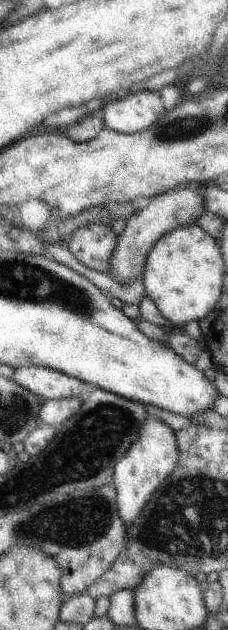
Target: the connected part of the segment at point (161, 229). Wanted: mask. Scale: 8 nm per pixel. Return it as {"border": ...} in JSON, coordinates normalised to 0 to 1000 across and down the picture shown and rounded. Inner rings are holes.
{"border":[[[846,290],[846,294],[768,298],[754,303],[684,310],[649,321],[627,322],[614,335],[561,344],[557,360],[522,373],[513,392],[504,392],[482,414],[487,433],[513,441],[522,451],[583,449],[627,433],[654,398],[715,373],[811,357],[855,357],[873,344],[908,337],[890,313],[873,306],[873,297],[890,297],[890,294],[917,294],[917,290],[873,294]]]}

